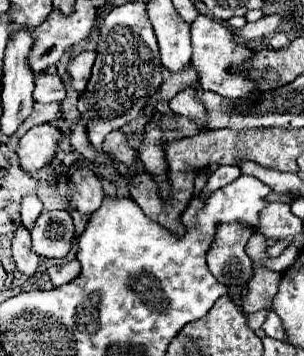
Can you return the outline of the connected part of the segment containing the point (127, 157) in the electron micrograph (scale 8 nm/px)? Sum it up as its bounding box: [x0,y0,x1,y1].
[103,131,137,165]

